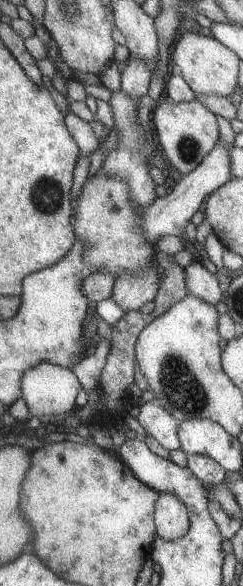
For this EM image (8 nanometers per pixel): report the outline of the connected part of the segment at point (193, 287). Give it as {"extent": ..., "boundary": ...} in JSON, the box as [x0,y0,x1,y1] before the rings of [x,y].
{"extent":[184,261,223,306],"boundary":[[[193,261],[189,266],[184,268],[186,292],[191,292],[193,296],[205,300],[207,304],[217,306],[223,298],[219,280],[211,270],[207,270],[204,262]]]}

